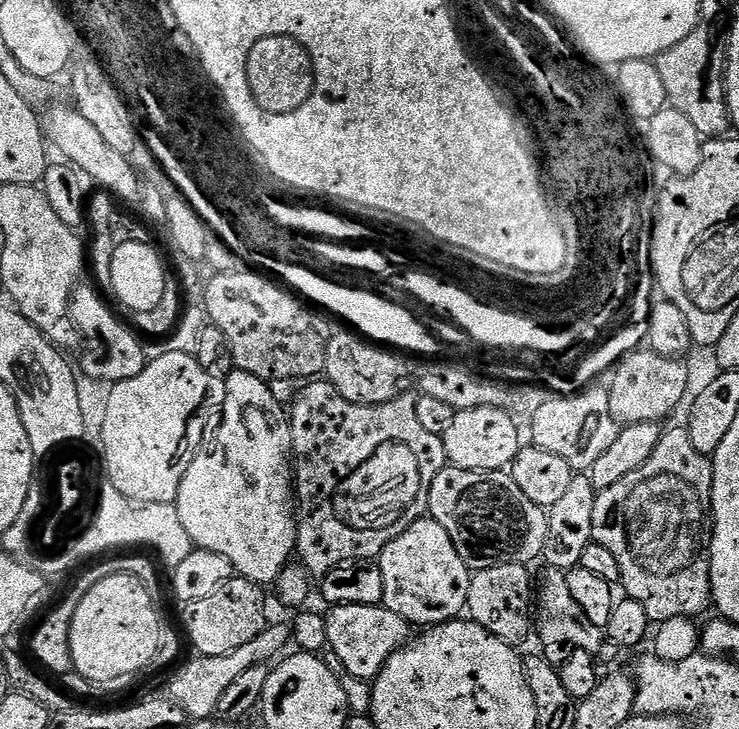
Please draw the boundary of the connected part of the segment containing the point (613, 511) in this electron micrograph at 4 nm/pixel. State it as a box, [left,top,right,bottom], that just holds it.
[592,427,712,622]

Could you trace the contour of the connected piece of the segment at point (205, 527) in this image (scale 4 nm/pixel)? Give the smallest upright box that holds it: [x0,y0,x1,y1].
[175,370,298,586]

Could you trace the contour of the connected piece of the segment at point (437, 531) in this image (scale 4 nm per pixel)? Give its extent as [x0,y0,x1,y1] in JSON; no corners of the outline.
[378,520,473,626]

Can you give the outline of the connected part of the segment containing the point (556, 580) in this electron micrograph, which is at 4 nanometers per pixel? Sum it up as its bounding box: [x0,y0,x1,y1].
[536,567,606,665]

